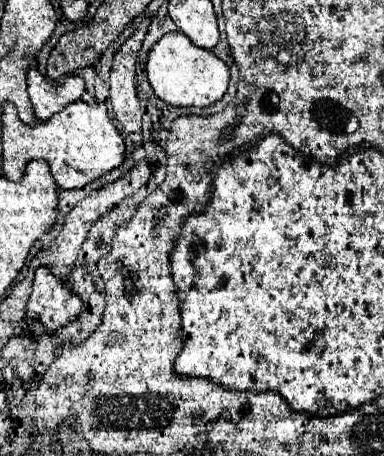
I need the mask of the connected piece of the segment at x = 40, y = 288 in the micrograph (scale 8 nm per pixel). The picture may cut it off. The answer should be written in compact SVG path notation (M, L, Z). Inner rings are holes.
M38 267L26 311L26 331L31 334L29 323L37 321L46 327L48 335L54 335L60 327L76 321L80 311L82 301L72 295L70 287L60 283L46 267Z

